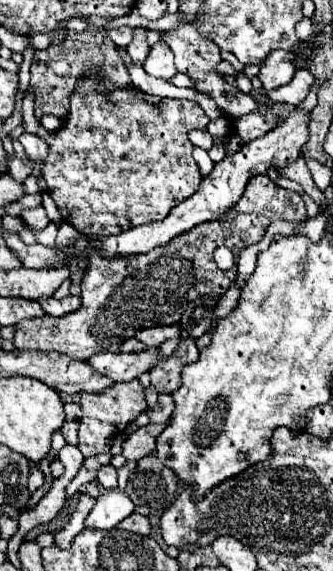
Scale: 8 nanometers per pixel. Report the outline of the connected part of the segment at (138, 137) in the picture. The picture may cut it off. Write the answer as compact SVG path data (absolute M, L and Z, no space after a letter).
M87 71L87 75L83 75L83 79L79 79L77 89L75 89L75 93L71 95L71 109L69 109L69 115L67 115L67 119L63 121L63 127L61 127L59 131L47 131L47 129L41 126L37 121L34 113L33 93L27 93L25 99L23 99L23 121L21 121L21 123L23 123L23 131L25 131L25 133L39 135L39 137L41 137L43 141L47 141L47 145L49 145L49 155L47 155L47 159L43 161L41 173L43 173L43 177L45 177L45 181L47 181L47 189L49 189L51 199L57 203L57 207L59 207L59 211L61 211L61 215L63 215L63 221L71 223L71 225L73 225L79 233L83 233L83 235L99 235L99 237L103 237L103 235L119 235L119 233L125 231L125 229L131 229L131 227L137 227L137 225L149 223L149 221L165 219L165 217L169 215L169 211L171 211L177 203L185 201L187 197L191 197L191 195L197 191L197 187L199 187L203 175L201 175L199 165L197 165L195 159L193 159L193 143L187 139L187 135L189 135L189 131L195 129L195 127L207 129L209 119L207 119L205 111L203 111L197 103L191 103L191 101L177 101L177 99L167 99L167 97L155 97L155 95L147 95L147 93L143 93L143 91L139 91L139 89L135 89L135 87L109 87L107 91L97 91L99 83L103 83L103 79L99 79L99 75L95 75L95 71Z

